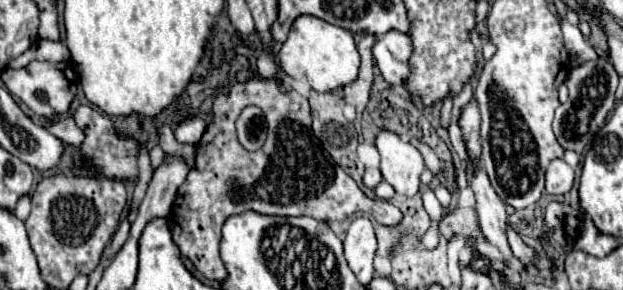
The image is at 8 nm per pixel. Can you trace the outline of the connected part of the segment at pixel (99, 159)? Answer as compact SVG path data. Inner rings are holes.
M79 105L75 111L71 111L71 117L85 133L83 143L83 155L91 157L91 165L101 169L107 177L117 177L123 181L131 181L137 177L137 141L121 141L115 135L115 127L107 115L101 115L99 111L91 109L89 105Z

